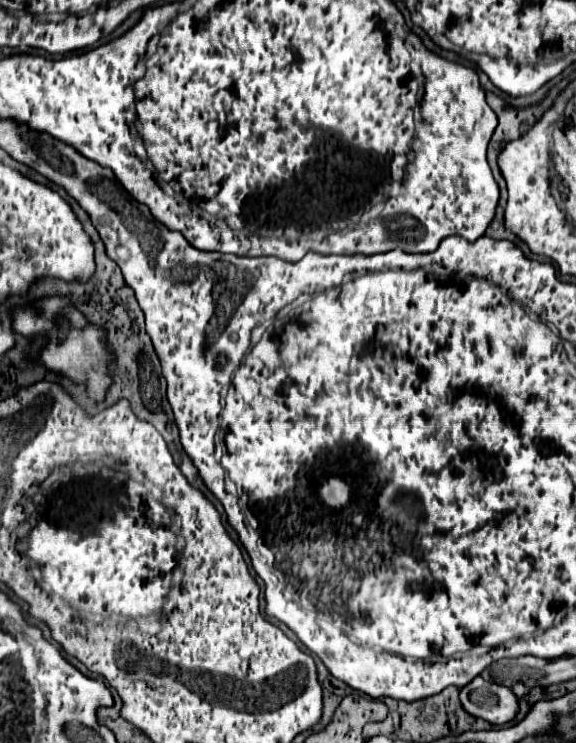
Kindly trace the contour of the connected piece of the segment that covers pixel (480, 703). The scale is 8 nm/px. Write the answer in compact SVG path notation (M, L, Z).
M480 676L460 690L460 702L468 714L492 724L506 724L518 712L518 700L510 688L482 680Z

